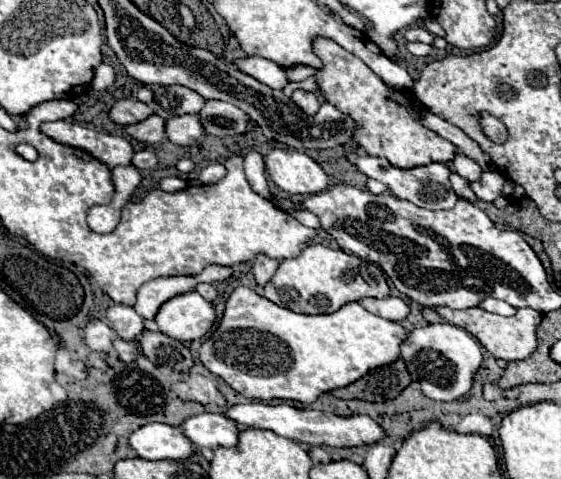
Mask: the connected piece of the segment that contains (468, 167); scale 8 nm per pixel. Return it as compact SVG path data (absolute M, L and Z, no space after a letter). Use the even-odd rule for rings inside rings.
M458 153L458 155L454 157L452 167L454 167L454 171L456 171L460 177L468 179L470 183L480 181L480 177L482 177L482 167L480 167L478 163L474 163L472 159L466 159L462 153Z

